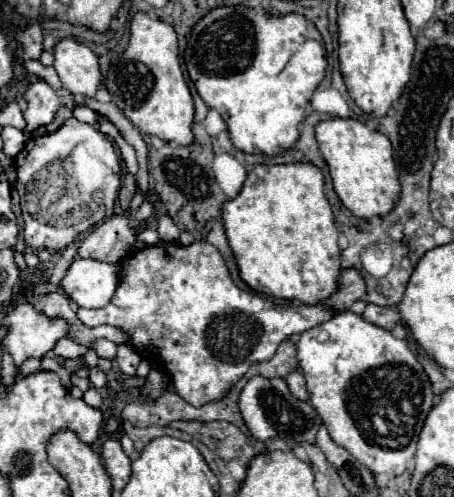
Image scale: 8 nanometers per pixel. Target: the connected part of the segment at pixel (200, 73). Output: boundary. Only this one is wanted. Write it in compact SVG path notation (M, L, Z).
M245 5L217 7L205 15L189 37L185 65L205 105L219 111L227 123L233 145L243 153L263 153L267 157L281 155L295 145L299 139L297 125L305 119L311 97L327 73L323 37L309 19L295 13L267 19Z

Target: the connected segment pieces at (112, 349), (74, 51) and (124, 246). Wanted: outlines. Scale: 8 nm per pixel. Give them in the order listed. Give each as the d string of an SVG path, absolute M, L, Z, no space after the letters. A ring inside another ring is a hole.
M97 339L97 341L93 341L91 349L93 349L99 357L105 357L105 359L115 359L115 353L117 353L117 345L111 343L109 339Z
M63 39L53 49L55 69L67 91L77 97L95 97L101 85L97 55L73 39Z
M113 215L99 223L81 243L75 253L77 257L91 257L103 263L119 263L129 255L135 243L135 235L129 227L129 219L125 215Z

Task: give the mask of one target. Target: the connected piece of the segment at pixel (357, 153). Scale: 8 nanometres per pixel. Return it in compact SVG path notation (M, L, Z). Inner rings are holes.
M329 119L315 127L319 149L329 165L335 193L341 203L359 219L385 217L401 199L401 185L393 161L391 141L379 133L367 129L355 119Z

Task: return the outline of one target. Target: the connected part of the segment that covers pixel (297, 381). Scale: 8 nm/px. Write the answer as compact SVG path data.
M293 371L289 373L289 377L285 377L291 393L297 397L297 399L309 399L307 395L307 387L305 387L305 377L301 371Z

